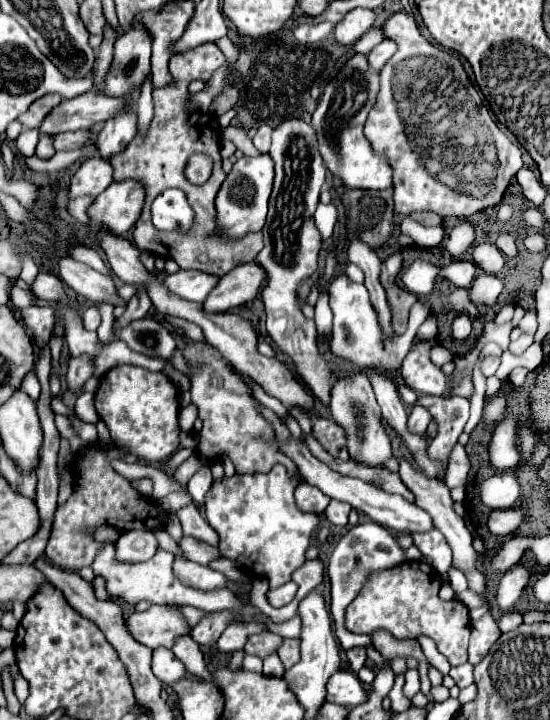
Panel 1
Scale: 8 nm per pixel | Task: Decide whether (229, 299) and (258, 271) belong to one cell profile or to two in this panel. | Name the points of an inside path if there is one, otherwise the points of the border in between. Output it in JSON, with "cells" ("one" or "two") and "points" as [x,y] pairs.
{"cells":"one","points":[[244,286]]}

